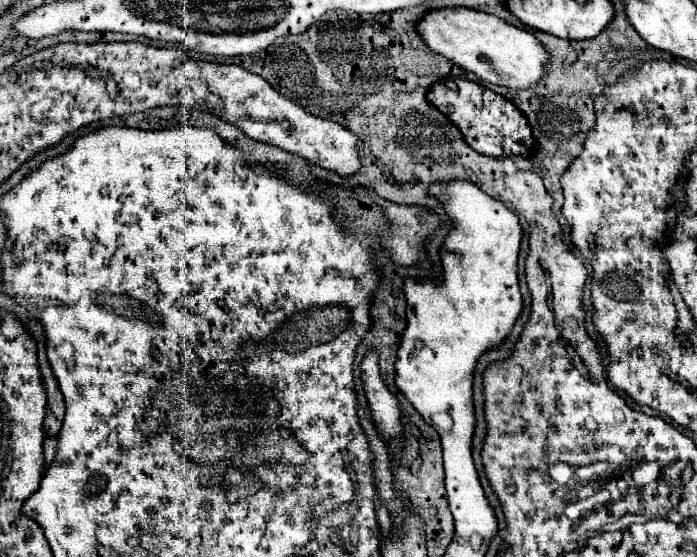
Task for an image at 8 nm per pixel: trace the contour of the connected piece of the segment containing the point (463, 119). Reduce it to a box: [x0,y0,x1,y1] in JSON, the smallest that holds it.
[428,76,534,156]

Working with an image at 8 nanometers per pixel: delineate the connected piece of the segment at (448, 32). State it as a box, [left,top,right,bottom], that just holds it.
[414,8,548,90]

